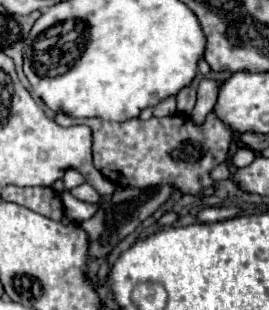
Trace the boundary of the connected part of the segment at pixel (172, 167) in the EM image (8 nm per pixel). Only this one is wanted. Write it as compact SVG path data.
M56 114L56 124L72 126L72 124L86 124L92 130L92 160L94 166L116 186L132 186L132 188L146 188L156 184L174 184L184 194L214 194L214 180L210 178L210 170L228 158L228 148L232 144L230 128L220 122L214 114L206 118L202 126L196 126L188 116L168 116L168 118L150 118L140 120L132 118L126 122L110 122L102 118L70 118L66 114Z

